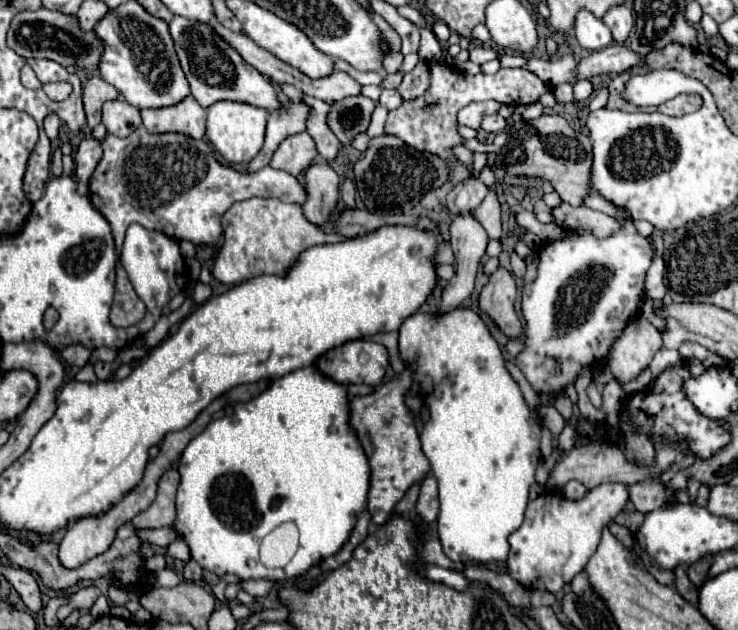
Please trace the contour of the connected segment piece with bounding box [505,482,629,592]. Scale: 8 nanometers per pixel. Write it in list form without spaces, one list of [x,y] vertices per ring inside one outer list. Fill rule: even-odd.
[[[617,482],[601,484],[579,500],[569,500],[559,490],[543,492],[527,504],[523,524],[509,536],[511,550],[505,562],[509,576],[531,590],[561,592],[585,568],[601,540],[601,530],[623,510],[627,500],[627,484]],[[529,538],[533,538],[531,552],[525,548]]]

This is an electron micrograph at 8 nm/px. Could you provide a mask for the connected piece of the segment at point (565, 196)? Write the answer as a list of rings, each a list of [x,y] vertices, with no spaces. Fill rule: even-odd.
[[[513,112],[511,118],[515,124],[505,148],[497,154],[495,164],[503,166],[507,174],[527,174],[549,180],[563,202],[583,206],[583,200],[591,192],[591,138],[575,132],[559,114],[543,114],[537,120],[523,120],[519,112]]]

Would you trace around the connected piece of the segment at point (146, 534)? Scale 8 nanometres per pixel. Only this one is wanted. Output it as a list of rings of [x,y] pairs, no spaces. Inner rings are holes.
[[[137,528],[135,534],[141,538],[141,542],[149,542],[161,548],[169,546],[177,538],[173,528]]]

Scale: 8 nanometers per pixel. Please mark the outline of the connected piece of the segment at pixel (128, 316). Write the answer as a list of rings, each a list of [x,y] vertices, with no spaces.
[[[117,274],[117,286],[115,286],[115,300],[111,306],[111,324],[113,326],[121,326],[121,328],[129,328],[137,322],[143,320],[147,308],[145,302],[131,292],[131,284],[127,278],[123,278],[123,274]]]

